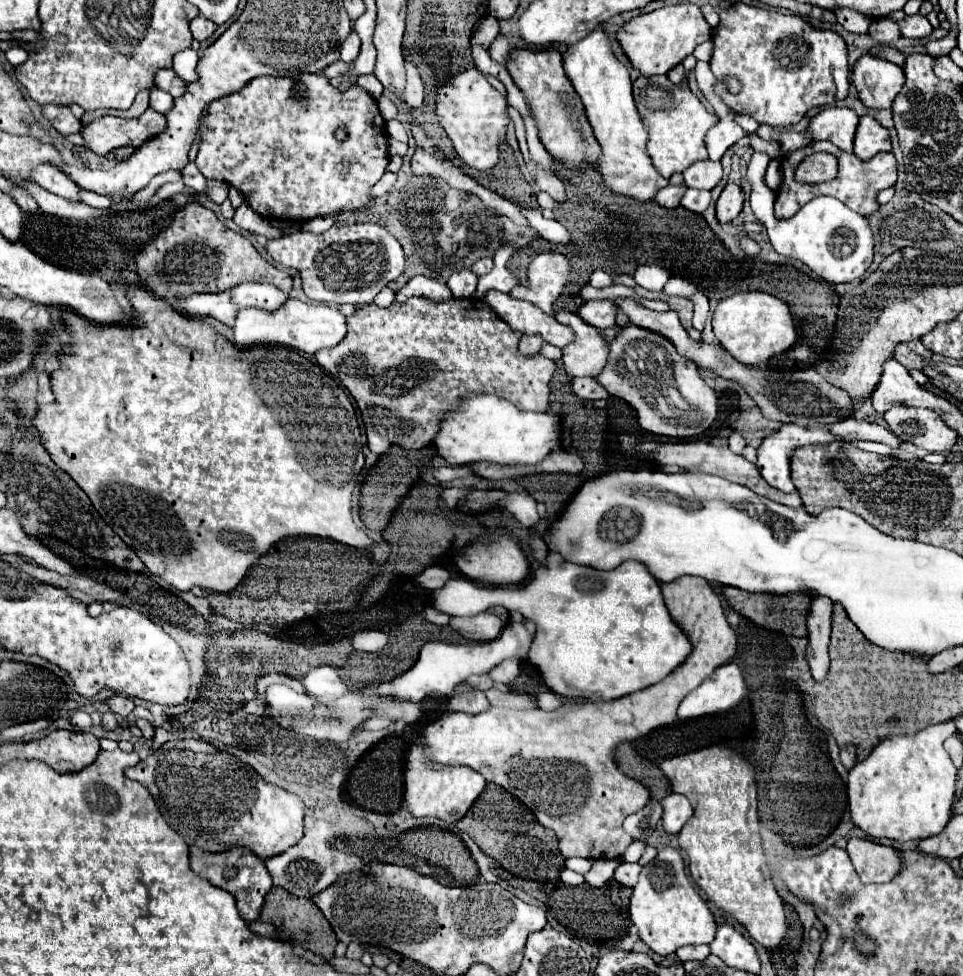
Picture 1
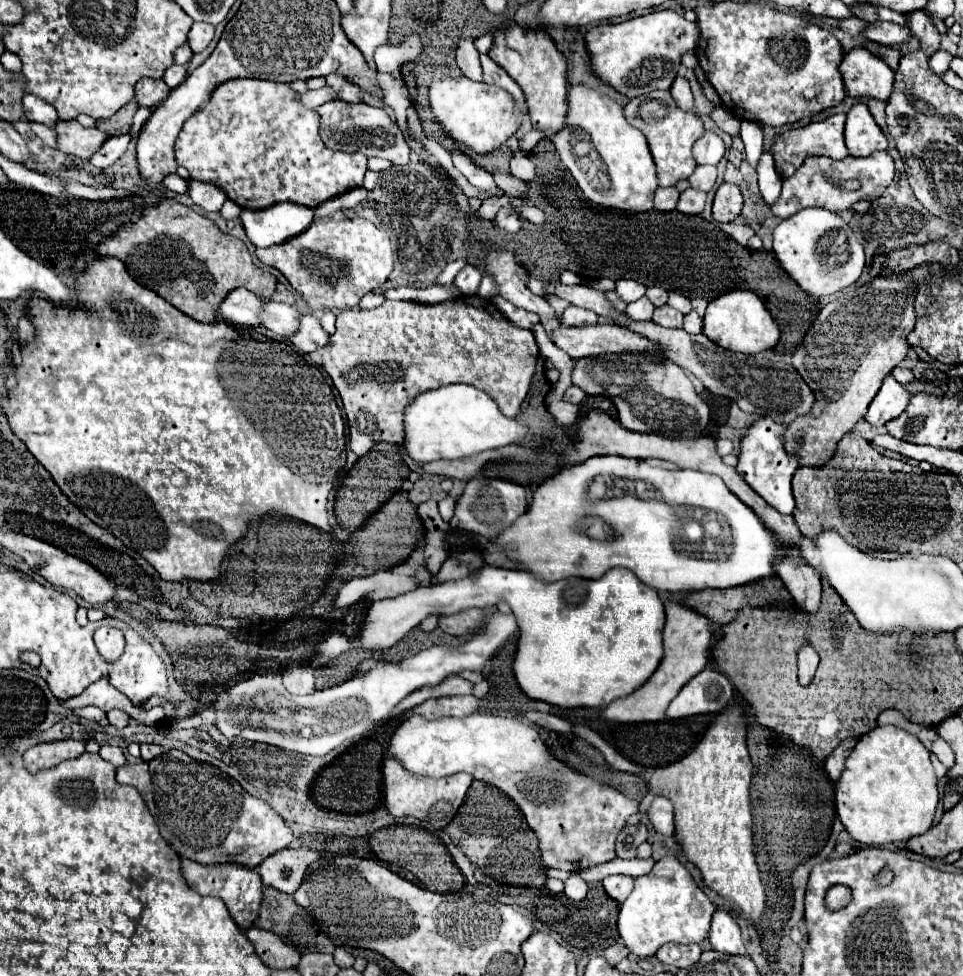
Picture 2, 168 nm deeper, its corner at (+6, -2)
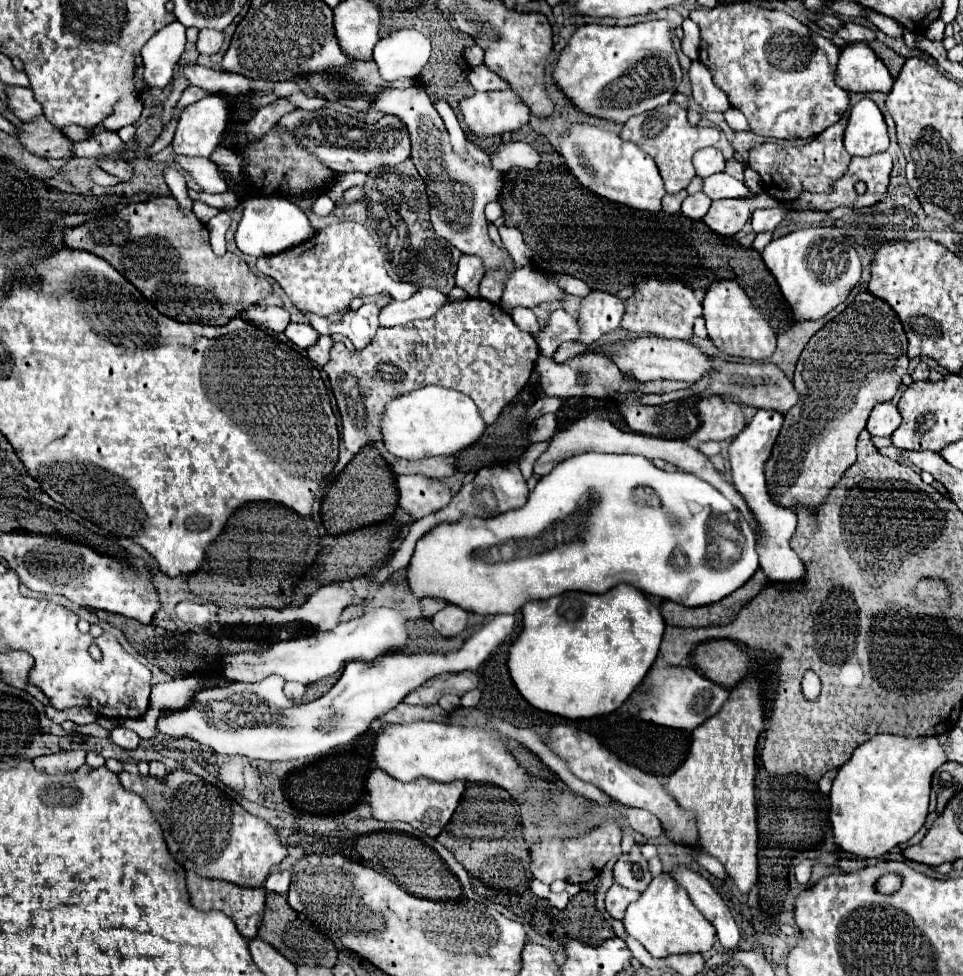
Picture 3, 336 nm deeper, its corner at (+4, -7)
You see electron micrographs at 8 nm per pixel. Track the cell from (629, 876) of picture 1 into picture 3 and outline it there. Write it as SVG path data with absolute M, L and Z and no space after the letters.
M614 884L614 886L608 890L608 894L606 894L606 910L610 912L612 918L622 920L628 904L632 904L634 900L638 900L638 896L640 896L638 892L626 890L626 888Z

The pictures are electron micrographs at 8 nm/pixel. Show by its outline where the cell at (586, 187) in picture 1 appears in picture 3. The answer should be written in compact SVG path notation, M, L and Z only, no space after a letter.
M524 130L524 132L526 132L526 136L530 136L530 144L534 144L534 146L538 148L538 152L540 152L540 156L542 156L542 162L540 162L540 166L534 168L534 170L510 168L508 172L504 172L504 174L502 174L504 188L502 188L502 194L500 194L500 196L502 196L502 204L504 204L504 226L512 226L512 228L518 228L518 230L522 232L524 242L526 242L526 244L530 246L530 250L532 250L532 266L534 266L538 272L542 272L542 274L556 274L556 272L558 272L558 274L568 274L568 276L574 276L574 278L580 278L582 282L586 282L586 284L590 286L590 290L602 290L602 292L610 292L610 294L616 294L618 290L622 290L622 288L626 288L626 286L634 284L634 280L638 280L638 278L654 278L654 276L658 276L660 280L678 280L678 282L686 284L686 286L692 288L692 290L698 290L698 288L706 290L712 282L718 282L718 280L734 280L734 282L740 284L740 288L744 288L744 292L750 294L752 304L758 306L760 314L762 314L764 318L768 316L768 322L770 322L770 326L774 328L776 334L782 334L782 332L788 330L788 324L790 324L790 320L792 320L792 312L790 312L786 300L782 298L774 276L770 274L770 270L766 268L764 260L760 258L760 254L758 254L754 248L744 248L744 246L740 246L734 238L720 236L720 234L708 230L708 226L706 226L704 222L700 222L700 220L690 220L690 218L682 216L680 212L678 212L678 214L640 212L640 210L634 210L634 208L630 210L628 206L622 206L622 204L614 204L614 202L610 202L610 200L606 200L606 198L602 198L602 196L596 196L594 192L590 192L588 188L584 188L584 186L574 178L574 174L568 170L568 166L566 166L566 162L562 160L562 156L552 148L552 144L550 144L548 140L544 140L542 136L534 134L534 130L532 130L532 132Z

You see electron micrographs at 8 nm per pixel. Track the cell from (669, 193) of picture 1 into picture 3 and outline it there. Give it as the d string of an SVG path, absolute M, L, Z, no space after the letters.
M682 190L682 192L678 192L678 194L666 194L664 200L662 200L662 210L668 212L668 214L680 212L680 206L682 206L682 202L684 202L686 196L688 196L686 190Z

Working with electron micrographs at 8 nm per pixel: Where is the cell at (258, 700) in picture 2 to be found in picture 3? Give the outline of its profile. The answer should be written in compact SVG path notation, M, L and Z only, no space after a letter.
M500 614L494 616L490 622L486 622L478 632L474 632L458 650L448 652L448 654L406 654L406 652L388 652L386 656L380 656L378 660L372 662L362 662L362 660L352 660L346 664L340 680L332 686L328 694L322 698L308 702L308 704L294 704L288 700L282 692L284 688L284 678L280 676L270 676L264 678L262 682L256 684L228 684L222 688L206 688L200 690L192 696L192 702L184 710L176 712L162 712L158 716L156 728L164 736L172 738L190 738L198 744L204 744L212 748L218 754L242 754L248 758L258 758L266 762L276 762L276 760L296 760L296 758L320 758L328 754L332 748L350 744L354 738L364 734L372 720L394 708L398 702L404 700L406 694L410 694L414 688L424 684L426 680L438 676L438 674L456 674L464 670L478 670L480 664L504 642L504 638L514 630L514 616L512 614Z

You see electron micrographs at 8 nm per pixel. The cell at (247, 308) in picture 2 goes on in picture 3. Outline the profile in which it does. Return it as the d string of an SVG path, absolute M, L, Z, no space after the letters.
M250 306L246 310L246 316L248 320L256 322L256 324L262 324L274 332L284 332L286 326L290 324L290 314L284 310L284 308L278 308L278 306Z

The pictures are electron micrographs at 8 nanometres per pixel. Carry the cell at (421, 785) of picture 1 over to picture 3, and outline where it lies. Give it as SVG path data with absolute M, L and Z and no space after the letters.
M372 770L366 780L366 792L370 796L368 806L370 806L372 818L384 820L384 822L390 822L390 820L408 822L412 828L420 830L422 834L436 838L452 818L460 802L460 796L464 792L464 782L456 780L456 782L442 784L436 780L424 780L424 778L418 778L412 782L400 782L382 770Z

